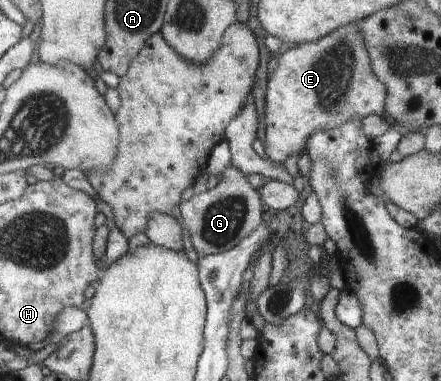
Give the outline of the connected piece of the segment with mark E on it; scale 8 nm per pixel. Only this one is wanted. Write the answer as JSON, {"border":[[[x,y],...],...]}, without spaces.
{"border":[[[358,22],[338,28],[322,39],[301,43],[278,57],[278,68],[269,74],[266,92],[267,141],[263,140],[263,145],[270,161],[283,164],[289,155],[303,154],[307,139],[316,132],[326,131],[355,117],[362,120],[369,115],[385,115],[386,85],[375,76]]]}

